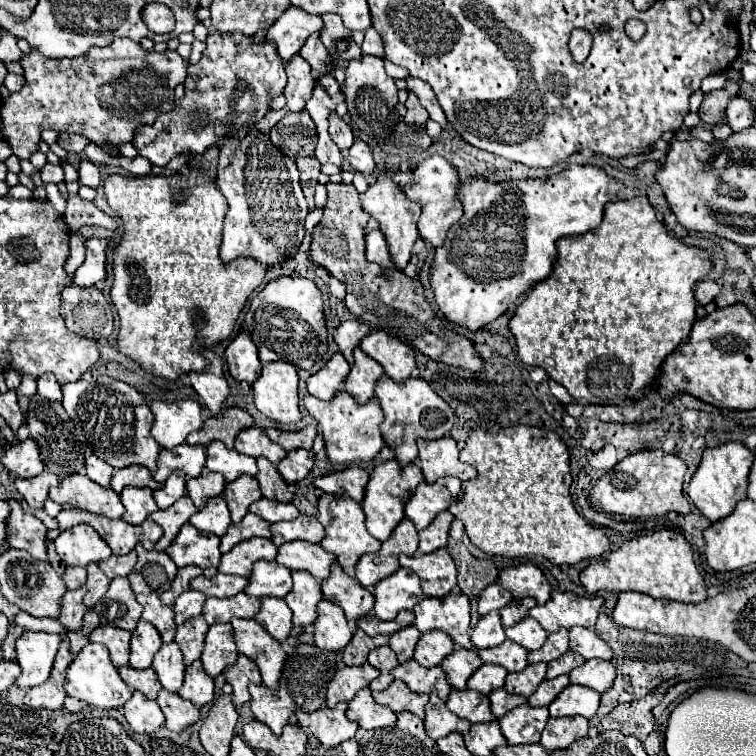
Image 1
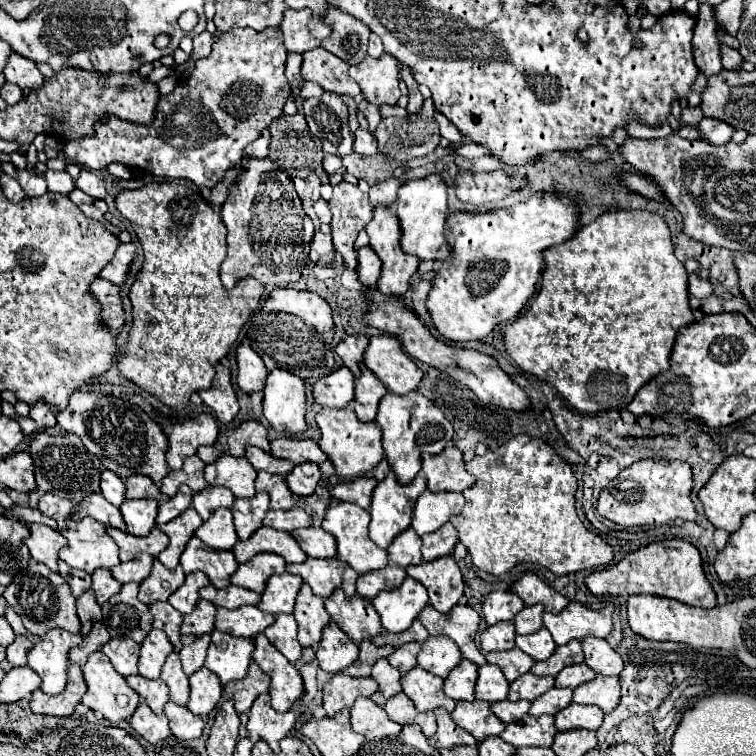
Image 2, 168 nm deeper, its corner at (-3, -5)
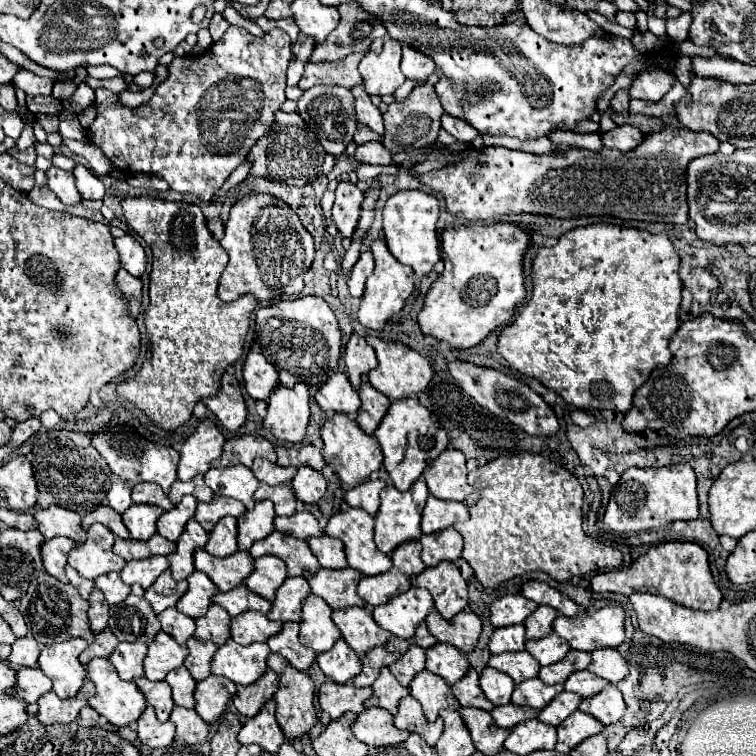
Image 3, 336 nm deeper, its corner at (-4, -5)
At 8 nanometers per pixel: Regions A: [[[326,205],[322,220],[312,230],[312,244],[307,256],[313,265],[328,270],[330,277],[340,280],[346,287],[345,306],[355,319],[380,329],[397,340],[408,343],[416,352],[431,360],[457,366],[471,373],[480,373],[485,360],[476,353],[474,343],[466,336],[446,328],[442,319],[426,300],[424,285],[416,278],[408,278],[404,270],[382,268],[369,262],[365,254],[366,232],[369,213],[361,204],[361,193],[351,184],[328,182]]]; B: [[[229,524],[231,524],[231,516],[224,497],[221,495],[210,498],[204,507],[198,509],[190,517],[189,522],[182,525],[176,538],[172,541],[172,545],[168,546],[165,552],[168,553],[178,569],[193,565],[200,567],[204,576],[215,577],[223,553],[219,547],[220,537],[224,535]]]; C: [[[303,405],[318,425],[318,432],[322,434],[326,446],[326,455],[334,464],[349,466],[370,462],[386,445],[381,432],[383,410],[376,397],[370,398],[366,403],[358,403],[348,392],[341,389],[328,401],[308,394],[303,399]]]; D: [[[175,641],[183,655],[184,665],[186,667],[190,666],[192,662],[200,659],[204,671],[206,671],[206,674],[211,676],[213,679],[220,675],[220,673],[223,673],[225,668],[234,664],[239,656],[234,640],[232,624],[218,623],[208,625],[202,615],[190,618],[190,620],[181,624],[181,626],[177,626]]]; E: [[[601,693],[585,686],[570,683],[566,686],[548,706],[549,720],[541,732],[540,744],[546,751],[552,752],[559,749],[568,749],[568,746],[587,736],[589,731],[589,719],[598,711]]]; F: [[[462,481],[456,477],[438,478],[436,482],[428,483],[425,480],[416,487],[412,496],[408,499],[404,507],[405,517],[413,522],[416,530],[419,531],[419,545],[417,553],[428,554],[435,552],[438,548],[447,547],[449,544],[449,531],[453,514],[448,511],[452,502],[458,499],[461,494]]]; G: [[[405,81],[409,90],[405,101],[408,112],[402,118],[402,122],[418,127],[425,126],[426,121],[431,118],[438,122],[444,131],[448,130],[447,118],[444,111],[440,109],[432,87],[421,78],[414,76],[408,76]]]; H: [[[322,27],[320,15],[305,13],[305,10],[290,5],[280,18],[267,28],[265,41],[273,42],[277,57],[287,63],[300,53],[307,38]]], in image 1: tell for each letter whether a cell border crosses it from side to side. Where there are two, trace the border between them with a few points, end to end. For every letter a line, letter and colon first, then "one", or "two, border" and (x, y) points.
A: one
B: two, border (188, 522), (197, 529), (214, 533), (219, 537)
C: one
D: two, border (209, 625), (205, 633), (199, 658)
E: two, border (549, 717), (579, 715), (588, 719)
F: two, border (447, 510), (441, 511), (428, 525), (418, 530)
G: two, border (409, 92), (411, 91), (415, 95), (429, 117)
H: one

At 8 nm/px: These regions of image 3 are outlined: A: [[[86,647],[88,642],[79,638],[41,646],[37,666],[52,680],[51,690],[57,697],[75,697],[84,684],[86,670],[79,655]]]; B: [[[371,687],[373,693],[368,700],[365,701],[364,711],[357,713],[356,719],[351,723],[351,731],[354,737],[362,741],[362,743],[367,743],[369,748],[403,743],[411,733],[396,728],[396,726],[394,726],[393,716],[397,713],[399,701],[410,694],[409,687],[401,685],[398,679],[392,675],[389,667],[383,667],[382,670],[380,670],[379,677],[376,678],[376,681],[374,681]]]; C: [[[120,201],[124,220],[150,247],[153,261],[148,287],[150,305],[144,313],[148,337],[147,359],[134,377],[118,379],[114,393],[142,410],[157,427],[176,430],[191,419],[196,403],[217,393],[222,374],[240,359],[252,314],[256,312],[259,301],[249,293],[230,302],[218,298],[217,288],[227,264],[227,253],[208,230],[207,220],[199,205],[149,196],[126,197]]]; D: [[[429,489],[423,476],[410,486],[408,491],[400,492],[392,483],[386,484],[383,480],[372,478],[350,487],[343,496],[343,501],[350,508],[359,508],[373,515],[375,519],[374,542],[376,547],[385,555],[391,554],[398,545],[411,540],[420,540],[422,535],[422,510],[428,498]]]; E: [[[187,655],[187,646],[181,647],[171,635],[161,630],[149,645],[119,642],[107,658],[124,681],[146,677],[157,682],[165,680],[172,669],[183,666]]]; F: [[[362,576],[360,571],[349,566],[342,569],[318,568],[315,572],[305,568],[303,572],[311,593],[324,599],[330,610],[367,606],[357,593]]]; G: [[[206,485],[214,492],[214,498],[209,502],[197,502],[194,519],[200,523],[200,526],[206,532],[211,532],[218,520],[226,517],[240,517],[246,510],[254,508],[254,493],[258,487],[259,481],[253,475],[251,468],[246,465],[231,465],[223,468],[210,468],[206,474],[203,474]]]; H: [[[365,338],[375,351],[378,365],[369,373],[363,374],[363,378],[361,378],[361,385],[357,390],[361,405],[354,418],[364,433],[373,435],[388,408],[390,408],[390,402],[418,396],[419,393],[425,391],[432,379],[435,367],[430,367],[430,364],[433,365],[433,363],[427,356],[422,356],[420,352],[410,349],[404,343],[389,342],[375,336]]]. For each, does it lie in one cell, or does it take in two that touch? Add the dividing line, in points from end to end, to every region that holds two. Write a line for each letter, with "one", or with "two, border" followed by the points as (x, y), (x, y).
A: one
B: two, border (365, 708), (380, 706), (393, 715)
C: one
D: two, border (386, 484), (380, 490), (379, 506), (375, 516)
E: two, border (147, 645), (142, 662), (143, 676)
F: one
G: two, border (214, 494), (237, 498), (246, 509)
H: two, border (367, 374), (369, 382), (390, 401)

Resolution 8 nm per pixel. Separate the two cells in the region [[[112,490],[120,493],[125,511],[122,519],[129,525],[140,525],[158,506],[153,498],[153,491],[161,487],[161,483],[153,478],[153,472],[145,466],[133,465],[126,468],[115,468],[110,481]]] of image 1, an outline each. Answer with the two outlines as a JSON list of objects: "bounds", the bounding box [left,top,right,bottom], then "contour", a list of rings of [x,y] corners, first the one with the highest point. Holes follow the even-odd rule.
[{"bounds":[110,465,161,493],"contour":[[[133,465],[126,468],[115,468],[110,481],[110,487],[118,493],[128,486],[148,487],[152,491],[161,487],[161,483],[153,478],[153,472],[145,466]]]},{"bounds":[120,486,158,525],"contour":[[[128,486],[120,493],[125,511],[122,519],[129,525],[140,525],[153,512],[158,511],[158,506],[153,498],[152,489],[148,487]]]}]

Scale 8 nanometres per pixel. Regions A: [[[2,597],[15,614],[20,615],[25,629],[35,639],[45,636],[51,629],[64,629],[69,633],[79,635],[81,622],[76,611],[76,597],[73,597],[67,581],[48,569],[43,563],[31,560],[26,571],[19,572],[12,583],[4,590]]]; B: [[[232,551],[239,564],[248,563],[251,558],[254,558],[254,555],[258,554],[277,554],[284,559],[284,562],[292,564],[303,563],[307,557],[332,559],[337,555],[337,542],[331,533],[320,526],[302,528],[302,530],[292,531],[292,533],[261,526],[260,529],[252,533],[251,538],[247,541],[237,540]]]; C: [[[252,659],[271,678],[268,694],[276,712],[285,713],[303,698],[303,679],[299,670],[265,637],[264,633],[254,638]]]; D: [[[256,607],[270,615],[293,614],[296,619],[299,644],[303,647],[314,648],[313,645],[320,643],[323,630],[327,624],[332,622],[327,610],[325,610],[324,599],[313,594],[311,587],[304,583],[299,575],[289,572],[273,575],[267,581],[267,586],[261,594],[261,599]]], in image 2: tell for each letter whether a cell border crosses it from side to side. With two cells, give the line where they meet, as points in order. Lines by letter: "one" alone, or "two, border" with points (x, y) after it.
A: one
B: two, border (292, 533), (300, 548), (308, 556)
C: one
D: two, border (304, 583), (296, 594), (292, 613)

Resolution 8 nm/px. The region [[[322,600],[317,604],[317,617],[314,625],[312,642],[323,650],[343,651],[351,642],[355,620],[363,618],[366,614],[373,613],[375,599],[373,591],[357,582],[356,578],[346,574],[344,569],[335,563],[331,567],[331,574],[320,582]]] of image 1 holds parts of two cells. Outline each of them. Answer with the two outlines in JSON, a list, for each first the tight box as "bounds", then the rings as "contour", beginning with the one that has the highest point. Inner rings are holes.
[{"bounds":[320,563,373,625],"contour":[[[338,563],[332,565],[331,574],[320,582],[320,586],[323,598],[340,606],[349,624],[354,625],[355,620],[373,613],[373,591],[346,574]]]},{"bounds":[312,598,353,651],"contour":[[[323,598],[317,604],[317,617],[312,642],[323,650],[343,651],[351,642],[353,626],[345,618],[344,611],[334,602]]]}]

